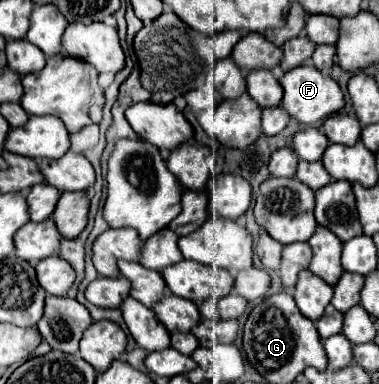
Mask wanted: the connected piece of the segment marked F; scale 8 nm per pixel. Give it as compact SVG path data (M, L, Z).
M312 64L288 70L280 78L280 84L284 88L282 108L302 124L316 124L316 122L328 118L330 114L342 110L342 106L344 106L344 96L340 92L340 86L330 76L324 76L320 70L316 70Z

